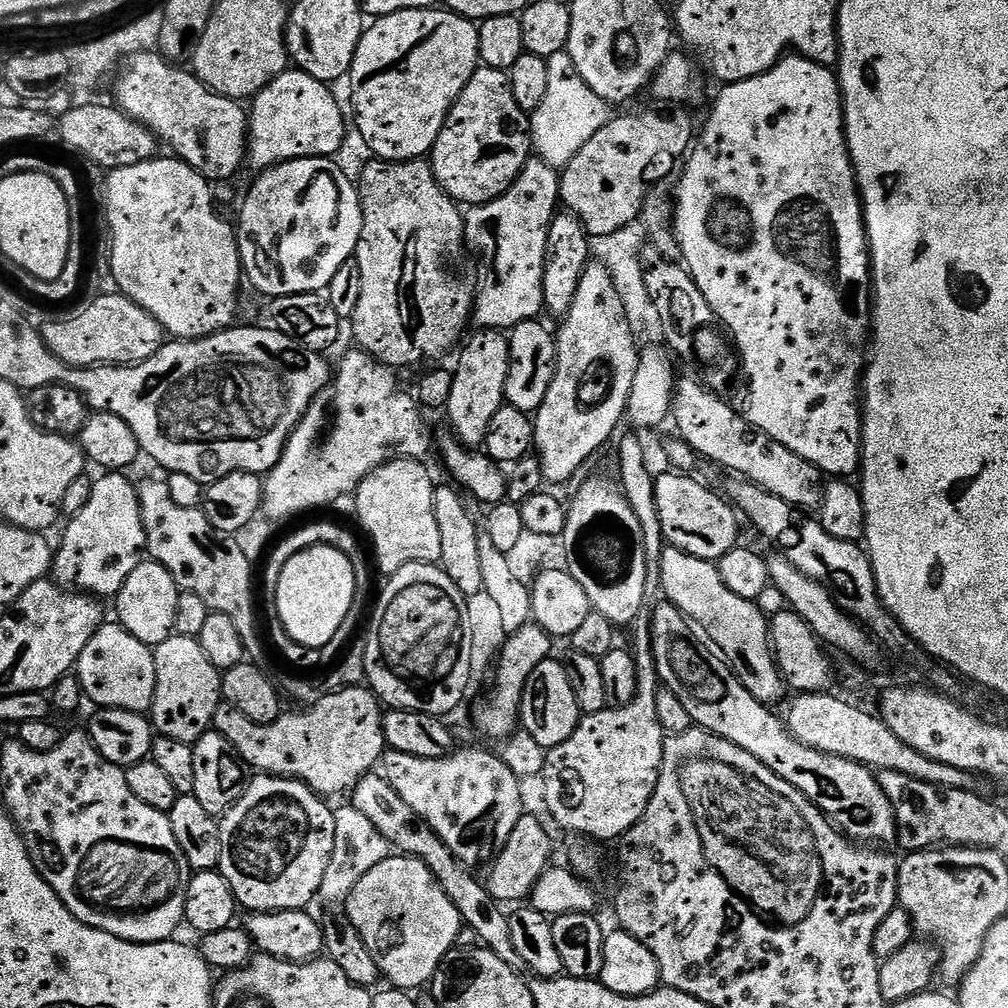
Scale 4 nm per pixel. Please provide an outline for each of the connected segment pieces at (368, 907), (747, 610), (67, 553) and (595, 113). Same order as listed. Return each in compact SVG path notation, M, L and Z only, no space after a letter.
M403 854L390 855L363 875L348 896L346 911L354 930L362 934L366 950L374 954L374 962L378 962L381 977L391 987L405 990L420 990L416 988L423 984L425 987L431 981L432 975L439 970L440 963L457 947L456 939L462 927L459 910L454 902L450 902L446 890L442 890L432 871L422 860Z
M671 546L665 547L664 557L658 560L660 565L660 587L662 596L707 634L713 646L732 667L732 673L766 705L772 700L785 699L786 685L780 676L780 667L772 654L772 638L770 620L759 607L757 601L738 598L734 590L730 590L722 582L719 567L711 560L694 558Z
M123 471L108 472L101 476L104 477L102 477L101 480L97 479L95 483L93 483L90 502L86 502L86 506L82 506L82 510L78 510L78 514L67 521L68 529L65 530L64 537L61 538L60 544L58 540L58 547L54 552L51 575L54 577L56 583L63 584L64 587L69 590L86 592L97 598L105 598L104 596L112 598L115 597L116 593L122 590L126 578L130 578L130 574L134 574L134 570L142 563L142 557L146 552L146 534L144 533L144 523L142 522L142 514L140 513L140 493L137 485L135 483L132 485L131 482L124 477L127 475L125 475Z
M568 51L559 52L547 57L546 98L542 98L542 106L530 114L530 131L532 133L532 151L542 162L550 167L563 170L570 158L606 126L610 118L610 106L590 86L586 86L586 78L578 74Z

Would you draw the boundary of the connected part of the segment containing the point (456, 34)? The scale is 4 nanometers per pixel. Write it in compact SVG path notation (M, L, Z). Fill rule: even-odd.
M440 6L407 8L373 19L365 27L364 37L358 42L358 50L354 54L350 81L356 128L361 138L368 143L373 157L395 162L419 160L431 153L448 111L480 64L479 33L479 27L473 21Z

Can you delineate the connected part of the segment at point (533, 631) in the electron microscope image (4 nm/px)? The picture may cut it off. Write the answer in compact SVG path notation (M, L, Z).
M534 622L522 626L503 641L503 647L494 664L496 677L492 680L492 693L489 694L488 700L482 701L472 712L472 720L476 723L477 730L486 739L504 742L516 732L520 724L520 703L526 682L530 678L530 674L534 674L534 670L538 670L541 662L553 655L552 644L554 644L553 637Z

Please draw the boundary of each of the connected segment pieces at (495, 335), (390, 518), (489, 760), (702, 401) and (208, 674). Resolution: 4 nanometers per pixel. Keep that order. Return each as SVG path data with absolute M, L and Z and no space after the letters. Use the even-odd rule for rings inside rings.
M476 330L473 336L459 349L460 361L454 367L454 386L450 390L450 402L446 409L451 431L457 440L469 449L476 450L483 445L490 418L505 407L504 387L508 377L508 336L500 330Z
M391 460L376 468L354 493L360 524L376 547L374 564L391 574L407 564L436 564L442 554L438 522L434 519L432 476L427 463L419 460Z
M464 748L442 758L418 758L401 752L385 751L382 757L382 772L394 786L394 790L406 802L414 814L418 814L442 838L442 842L464 865L476 870L479 864L487 865L508 845L514 826L525 815L524 796L520 793L522 780L514 775L506 762L494 751L483 752L480 748Z
M681 379L674 389L674 420L676 416L679 439L689 444L697 457L704 459L705 456L706 459L729 468L732 474L762 486L762 490L782 498L793 508L819 509L824 501L826 487L820 469L806 462L806 458L794 454L794 450L786 450L782 442L774 442L770 434L755 428L724 400L727 399L711 392L703 383Z
M173 635L153 651L156 689L150 709L150 723L161 736L178 738L178 742L195 744L202 734L212 728L212 719L222 702L220 694L221 669L206 658L197 638Z

